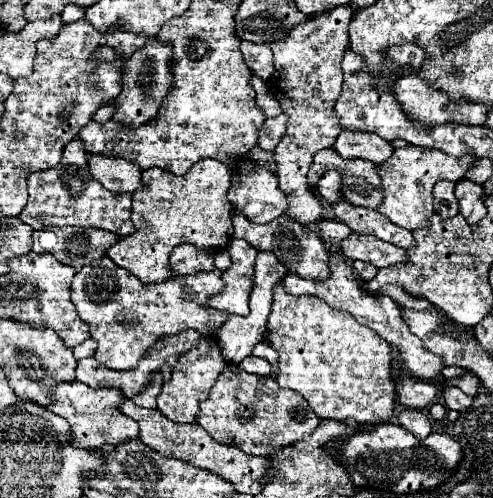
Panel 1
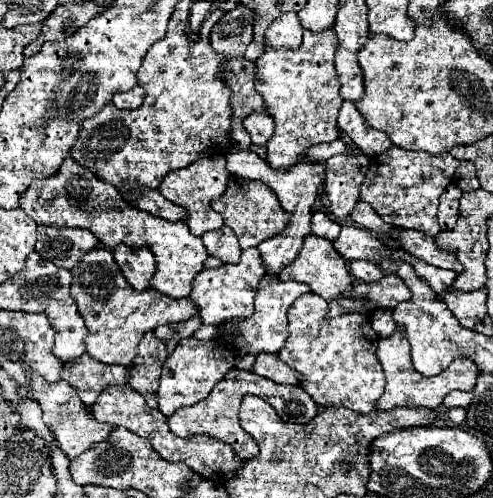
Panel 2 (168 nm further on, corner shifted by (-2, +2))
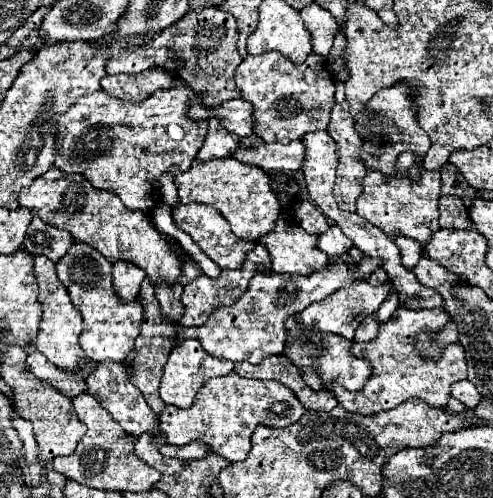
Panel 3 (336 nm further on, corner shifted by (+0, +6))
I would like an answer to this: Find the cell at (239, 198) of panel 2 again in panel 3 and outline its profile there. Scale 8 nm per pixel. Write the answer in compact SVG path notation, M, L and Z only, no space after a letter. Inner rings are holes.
M220 158L210 162L194 160L188 172L174 176L174 184L178 188L180 204L208 204L216 208L232 226L232 232L246 240L258 240L260 236L268 234L276 224L280 202L270 190L268 174L256 166L242 164L234 158Z

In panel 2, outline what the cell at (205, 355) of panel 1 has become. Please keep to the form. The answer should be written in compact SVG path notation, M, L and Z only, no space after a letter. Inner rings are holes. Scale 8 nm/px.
M186 338L176 344L174 352L168 356L168 360L162 366L162 378L160 388L156 392L158 396L158 410L162 410L164 416L172 416L178 408L196 404L204 400L214 384L224 378L224 374L234 366L234 352L226 346L220 346L214 340L202 342L196 338Z

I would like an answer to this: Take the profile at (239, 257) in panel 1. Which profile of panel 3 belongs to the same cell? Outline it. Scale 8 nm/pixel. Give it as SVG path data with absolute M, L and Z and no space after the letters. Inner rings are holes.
M256 244L254 250L246 256L244 260L244 266L238 268L238 270L222 270L220 278L212 280L208 276L198 276L196 280L192 280L188 286L184 286L184 292L182 292L182 304L184 304L184 314L182 318L176 322L178 326L200 326L206 322L208 314L216 308L216 306L230 306L232 302L236 302L236 298L240 298L240 294L244 294L250 278L256 274L256 268L258 266L270 266L270 258L268 258L268 252L264 246Z

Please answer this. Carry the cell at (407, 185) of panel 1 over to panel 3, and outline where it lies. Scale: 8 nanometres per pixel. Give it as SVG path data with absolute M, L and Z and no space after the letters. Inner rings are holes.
M404 152L398 158L398 174L388 176L370 170L362 182L362 194L356 202L356 214L360 214L364 220L372 222L388 238L406 236L414 238L420 244L426 244L432 240L432 234L440 230L438 224L438 198L440 198L440 172L428 172L420 166L420 182L412 182L408 178L408 168L416 164L418 156L412 152Z

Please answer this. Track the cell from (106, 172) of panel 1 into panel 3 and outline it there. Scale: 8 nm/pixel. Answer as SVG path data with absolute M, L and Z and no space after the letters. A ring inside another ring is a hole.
M178 204L172 212L174 216L174 222L180 230L188 232L194 242L204 250L204 254L214 260L220 268L226 268L226 270L236 270L242 266L242 262L246 260L246 254L254 248L254 242L252 240L244 240L244 238L236 238L230 230L230 224L212 208L212 206L206 206L206 204Z

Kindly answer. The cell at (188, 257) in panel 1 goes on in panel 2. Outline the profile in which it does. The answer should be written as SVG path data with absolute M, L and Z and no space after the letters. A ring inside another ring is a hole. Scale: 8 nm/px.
M66 158L60 170L42 180L34 180L30 188L20 196L20 208L36 222L54 228L86 228L98 236L106 248L114 248L120 242L132 248L142 244L150 246L156 256L158 268L150 282L150 288L170 294L170 298L184 298L192 292L192 282L198 272L204 270L208 250L198 236L192 236L184 222L170 222L166 218L154 216L150 212L130 206L118 190L98 178L88 168L80 166L74 158Z

